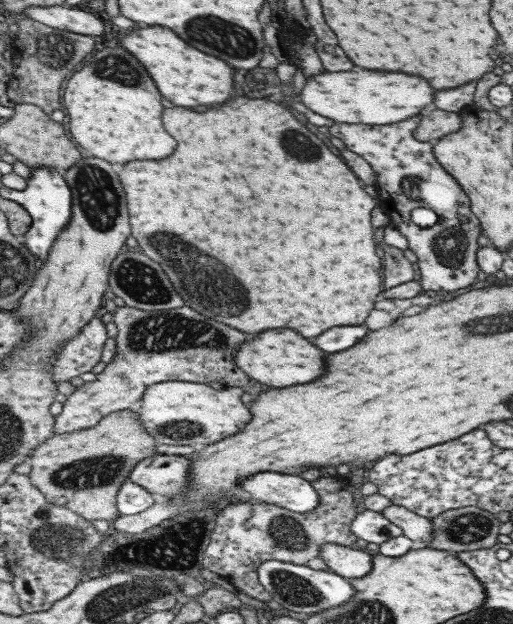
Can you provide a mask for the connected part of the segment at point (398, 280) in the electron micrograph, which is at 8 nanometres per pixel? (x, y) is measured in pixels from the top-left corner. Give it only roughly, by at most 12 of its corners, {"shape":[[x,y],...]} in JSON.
{"shape":[[382,228],[374,242],[382,248],[384,288],[417,279],[403,252],[382,242]]}

